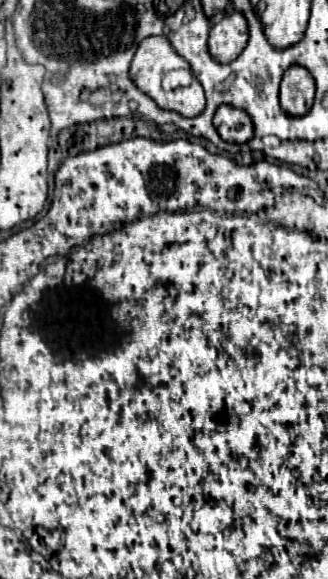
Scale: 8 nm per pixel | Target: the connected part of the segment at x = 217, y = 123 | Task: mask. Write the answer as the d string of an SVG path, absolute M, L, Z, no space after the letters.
M230 105L218 107L214 115L214 127L220 133L220 137L228 143L246 143L252 139L254 133L254 125L248 113Z

